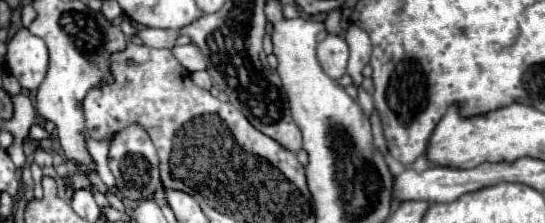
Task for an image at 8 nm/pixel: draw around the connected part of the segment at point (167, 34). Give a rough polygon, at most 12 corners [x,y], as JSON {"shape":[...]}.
{"shape":[[138,28],[136,36],[150,48],[174,48],[172,30]]}

